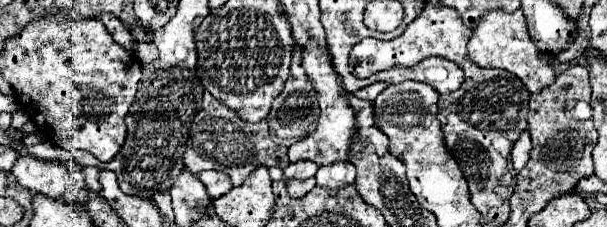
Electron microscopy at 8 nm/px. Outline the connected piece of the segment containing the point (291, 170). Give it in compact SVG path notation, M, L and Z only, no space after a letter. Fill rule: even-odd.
M300 160L300 162L294 162L290 164L288 168L284 168L284 178L306 178L306 176L314 176L316 170L320 166L316 162L308 162L308 160Z

